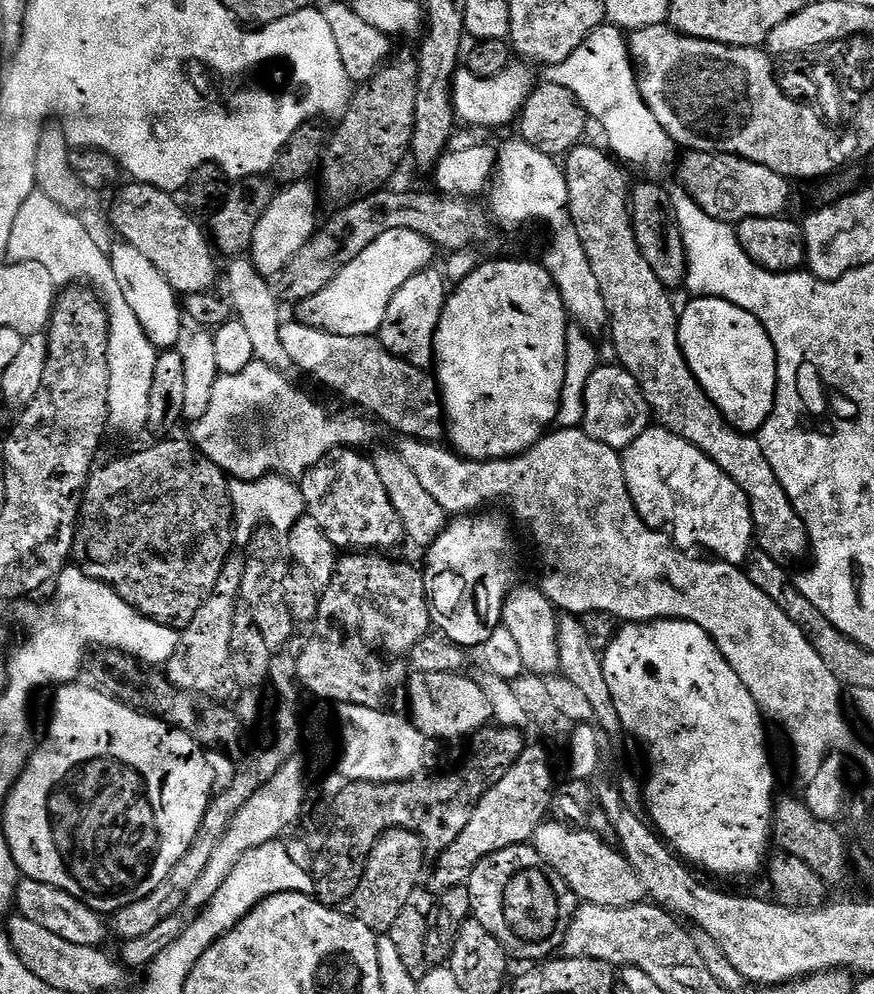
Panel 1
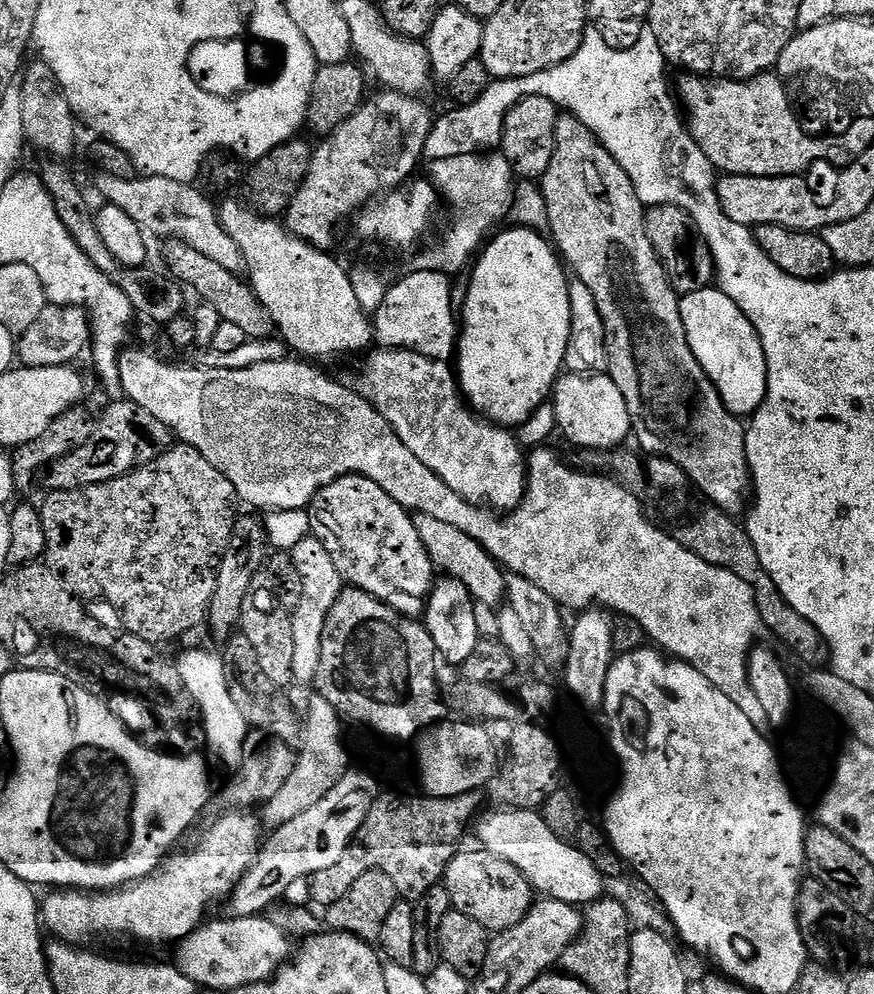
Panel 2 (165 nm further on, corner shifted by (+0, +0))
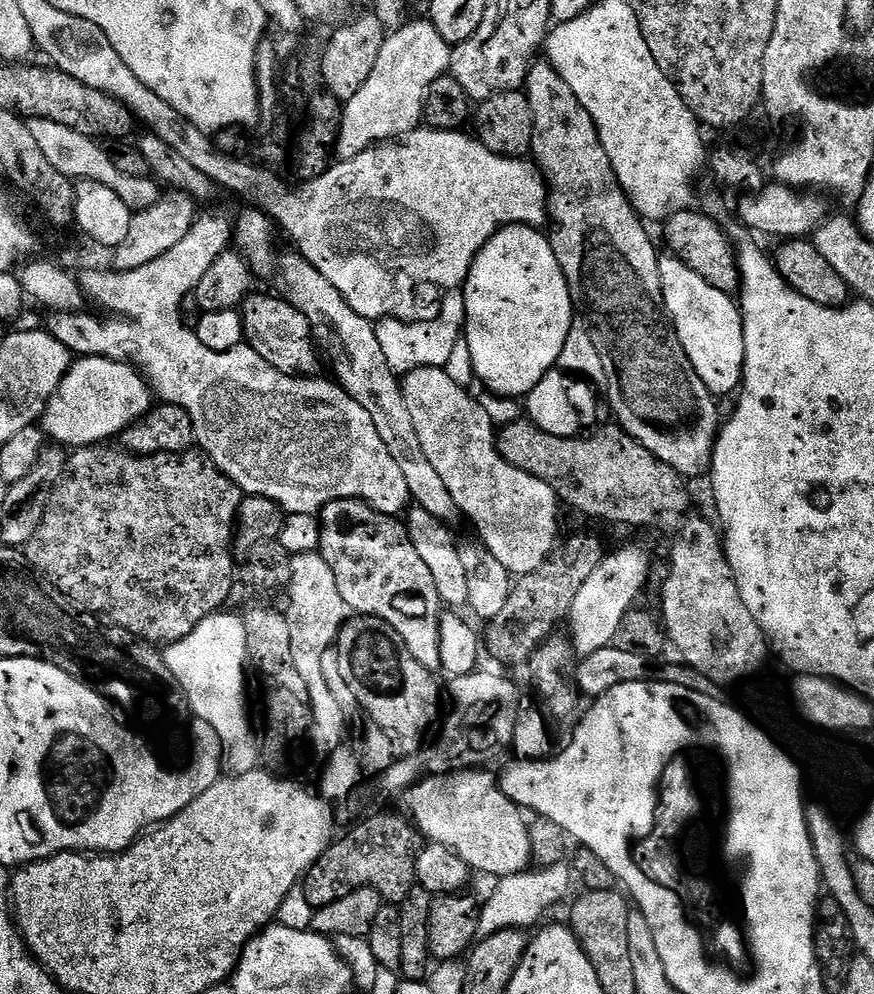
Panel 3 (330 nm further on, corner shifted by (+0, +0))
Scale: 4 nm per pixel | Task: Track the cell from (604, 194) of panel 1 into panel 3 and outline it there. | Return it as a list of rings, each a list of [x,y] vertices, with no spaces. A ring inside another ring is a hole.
[[[547,62],[533,63],[522,91],[528,98],[528,109],[532,111],[534,138],[532,139],[531,155],[534,157],[536,167],[540,169],[540,175],[544,177],[544,183],[548,186],[548,218],[550,229],[552,228],[552,232],[550,231],[552,249],[558,258],[558,266],[562,266],[562,274],[568,283],[575,311],[588,321],[588,328],[594,338],[594,346],[598,346],[598,358],[602,358],[602,366],[606,370],[608,379],[606,385],[608,400],[612,403],[613,414],[620,419],[617,420],[619,427],[623,428],[625,432],[629,432],[639,444],[646,446],[646,450],[650,450],[650,454],[654,454],[654,458],[666,462],[666,466],[670,466],[681,476],[691,478],[691,476],[700,476],[703,472],[705,475],[712,467],[712,452],[716,449],[716,440],[722,431],[720,408],[716,405],[719,404],[717,397],[713,396],[711,390],[706,386],[706,382],[702,382],[702,378],[698,378],[690,358],[686,358],[686,350],[682,350],[682,342],[664,310],[662,278],[660,277],[661,253],[656,252],[647,230],[644,229],[645,221],[632,209],[632,204],[629,202],[627,194],[624,193],[622,185],[616,181],[612,163],[610,158],[606,158],[602,138],[594,126],[594,118],[590,118],[590,114],[586,114],[586,106],[582,106],[582,102],[578,102],[574,90],[570,90],[570,86],[566,86],[566,82],[560,77],[558,70],[554,70],[554,66]]]

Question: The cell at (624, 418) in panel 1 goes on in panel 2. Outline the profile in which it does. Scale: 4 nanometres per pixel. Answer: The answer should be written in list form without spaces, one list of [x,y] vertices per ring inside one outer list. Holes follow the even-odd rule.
[[[568,372],[561,375],[552,390],[550,407],[556,415],[556,427],[559,435],[564,435],[572,444],[577,444],[580,450],[616,450],[621,447],[624,439],[632,436],[632,419],[626,398],[618,386],[614,386],[611,376],[607,374],[585,374]]]

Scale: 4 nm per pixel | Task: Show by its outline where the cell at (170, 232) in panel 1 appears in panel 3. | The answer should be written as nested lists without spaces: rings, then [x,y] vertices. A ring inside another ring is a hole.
[[[259,290],[253,291],[245,298],[242,305],[244,318],[244,338],[247,347],[254,349],[257,354],[274,370],[287,376],[315,377],[316,372],[322,368],[322,356],[316,347],[316,339],[312,337],[312,327],[302,314],[290,301],[279,295],[267,296]]]

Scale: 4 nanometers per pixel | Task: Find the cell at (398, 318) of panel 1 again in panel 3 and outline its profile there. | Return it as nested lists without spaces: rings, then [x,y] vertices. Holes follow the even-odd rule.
[[[448,290],[443,293],[440,313],[433,320],[416,320],[413,324],[404,324],[403,319],[389,318],[376,324],[378,342],[390,370],[397,374],[413,372],[419,368],[449,367],[452,355],[456,352],[456,343],[461,343],[464,331],[464,294],[460,290]]]

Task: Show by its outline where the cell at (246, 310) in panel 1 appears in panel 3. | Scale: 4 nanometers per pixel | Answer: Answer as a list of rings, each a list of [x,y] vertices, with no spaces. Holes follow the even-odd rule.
[[[28,120],[27,123],[39,149],[43,151],[43,157],[70,181],[89,180],[98,182],[98,186],[106,186],[106,190],[114,190],[114,194],[118,194],[118,198],[122,198],[122,202],[126,202],[133,213],[160,203],[161,185],[152,178],[133,178],[131,174],[122,174],[122,170],[118,170],[118,166],[110,162],[108,148],[101,141],[86,134],[78,134],[78,130],[70,130],[70,126],[62,126],[59,122]]]

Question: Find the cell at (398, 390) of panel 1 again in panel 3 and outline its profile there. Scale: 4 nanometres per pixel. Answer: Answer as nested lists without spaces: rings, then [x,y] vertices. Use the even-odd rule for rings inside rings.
[[[419,368],[405,372],[402,376],[402,387],[406,398],[406,410],[410,410],[410,419],[414,421],[414,431],[418,433],[418,442],[430,458],[430,466],[438,470],[450,498],[460,507],[461,513],[476,527],[479,543],[488,548],[502,566],[513,577],[519,578],[538,570],[548,561],[548,557],[557,551],[560,536],[561,505],[556,499],[556,492],[538,478],[518,470],[502,458],[496,449],[497,425],[493,424],[490,414],[482,410],[479,399],[471,396],[454,377],[451,371],[443,368]]]

